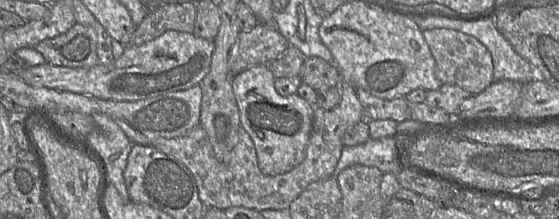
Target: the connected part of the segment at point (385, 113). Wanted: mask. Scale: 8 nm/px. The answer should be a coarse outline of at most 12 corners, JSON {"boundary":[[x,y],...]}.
{"boundary":[[355,89],[365,119],[411,119],[406,97],[383,99]]}

